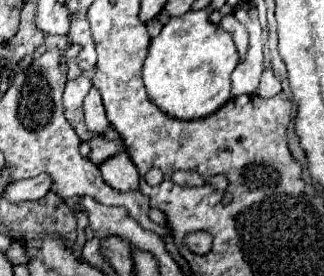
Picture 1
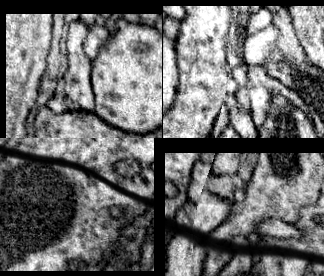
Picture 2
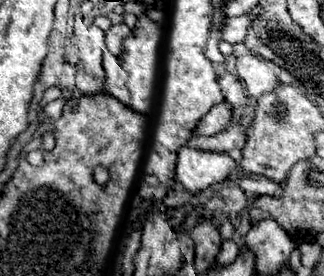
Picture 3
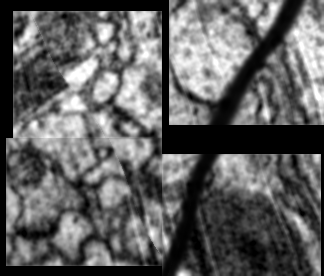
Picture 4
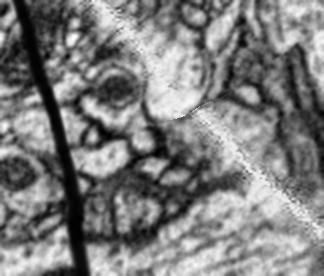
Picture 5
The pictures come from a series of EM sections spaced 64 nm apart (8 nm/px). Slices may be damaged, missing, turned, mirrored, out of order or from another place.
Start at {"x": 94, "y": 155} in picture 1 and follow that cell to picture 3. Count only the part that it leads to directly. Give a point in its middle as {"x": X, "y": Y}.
{"x": 231, "y": 138}

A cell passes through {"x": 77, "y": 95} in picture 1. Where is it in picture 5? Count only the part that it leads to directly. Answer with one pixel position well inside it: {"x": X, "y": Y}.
{"x": 71, "y": 86}

